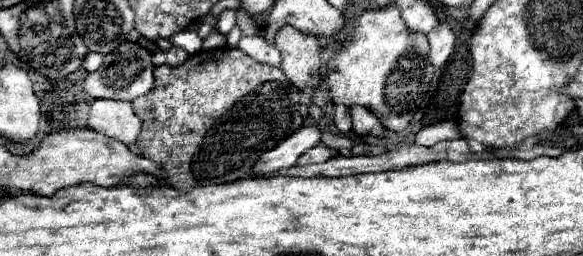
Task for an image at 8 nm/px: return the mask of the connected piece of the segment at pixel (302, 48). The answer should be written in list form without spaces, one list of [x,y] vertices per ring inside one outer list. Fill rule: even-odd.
[[[283,26],[275,34],[275,46],[281,52],[281,70],[287,78],[301,92],[313,94],[313,88],[321,82],[321,48],[317,38],[305,36],[293,26]]]

